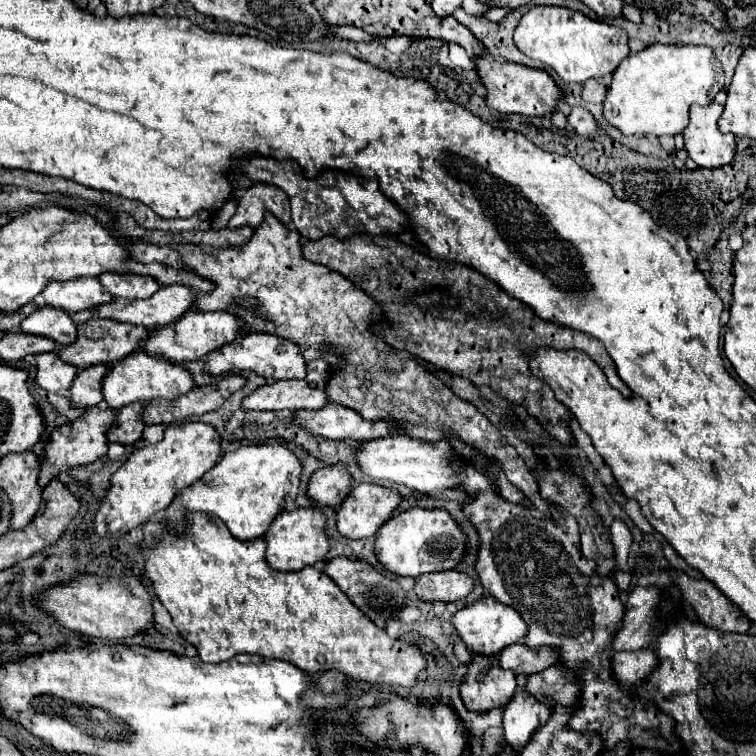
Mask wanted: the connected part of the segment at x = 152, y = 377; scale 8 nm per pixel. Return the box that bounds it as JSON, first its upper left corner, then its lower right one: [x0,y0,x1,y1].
[102,352,194,410]

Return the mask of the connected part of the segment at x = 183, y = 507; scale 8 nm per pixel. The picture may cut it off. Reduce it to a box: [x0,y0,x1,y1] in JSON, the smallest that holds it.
[164,446,302,540]

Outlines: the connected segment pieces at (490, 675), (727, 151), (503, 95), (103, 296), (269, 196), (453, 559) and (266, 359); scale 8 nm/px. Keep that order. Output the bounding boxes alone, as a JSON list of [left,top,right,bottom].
[[460,652,516,712],[684,102,736,168],[476,58,564,116],[42,278,112,312],[234,184,290,224],[376,508,466,578],[204,332,306,382]]

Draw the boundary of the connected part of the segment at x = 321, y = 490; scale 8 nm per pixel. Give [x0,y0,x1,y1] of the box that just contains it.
[308,464,352,506]

